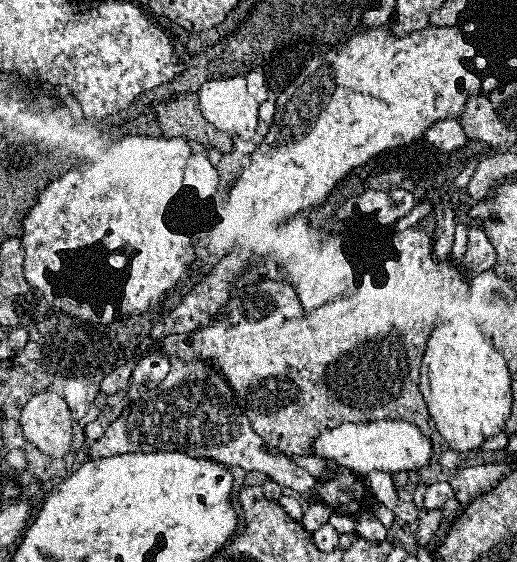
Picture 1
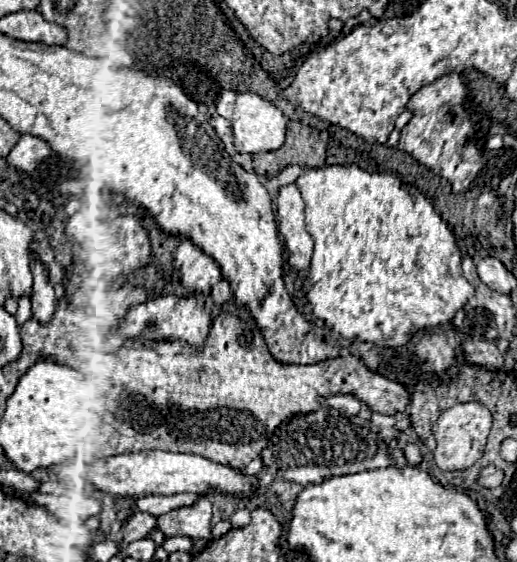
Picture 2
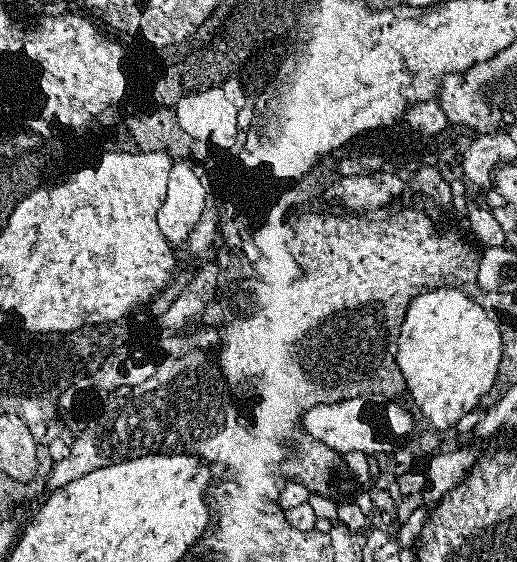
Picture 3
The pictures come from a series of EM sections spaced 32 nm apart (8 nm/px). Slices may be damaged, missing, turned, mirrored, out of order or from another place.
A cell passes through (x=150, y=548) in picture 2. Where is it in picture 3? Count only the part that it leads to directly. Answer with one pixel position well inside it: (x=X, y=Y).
(x=353, y=516)

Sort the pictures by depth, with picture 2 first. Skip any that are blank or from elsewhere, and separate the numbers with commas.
2, 1, 3

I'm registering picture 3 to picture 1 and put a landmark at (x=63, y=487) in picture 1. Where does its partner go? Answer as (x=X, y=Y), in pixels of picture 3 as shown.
(x=37, y=517)

